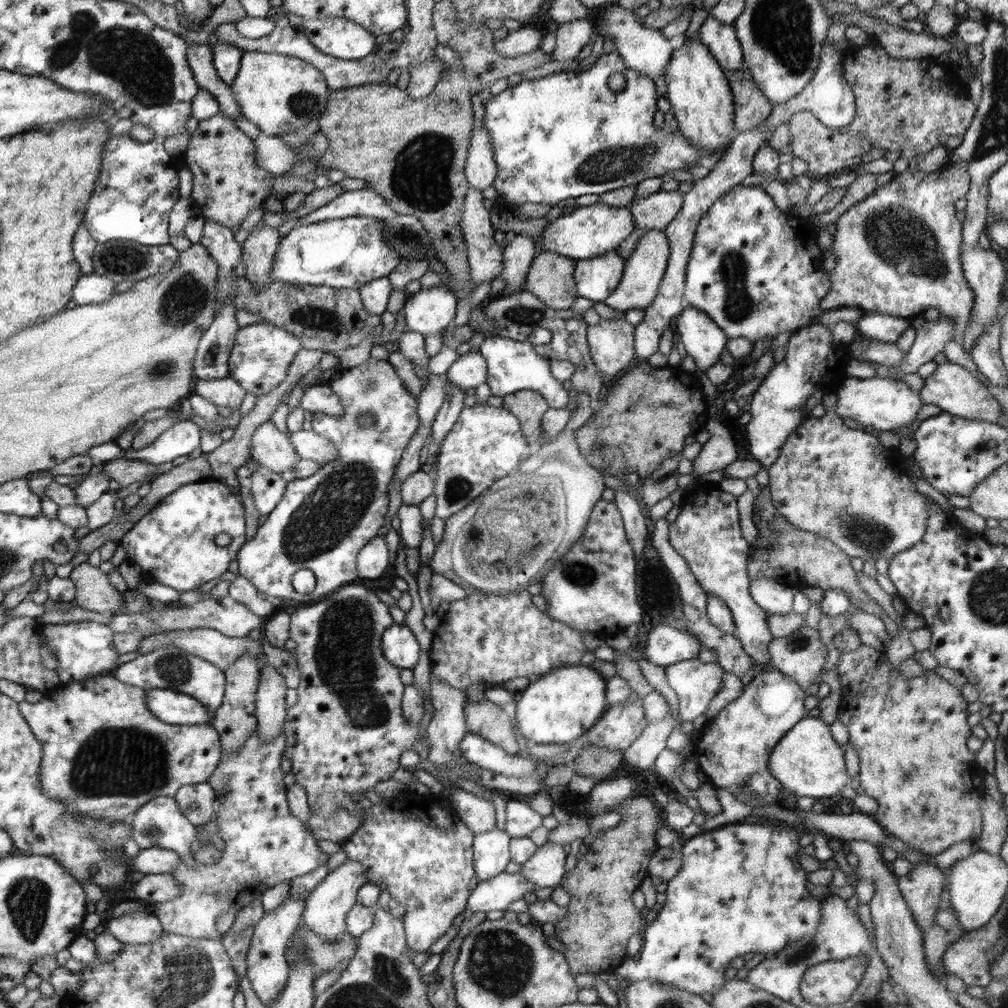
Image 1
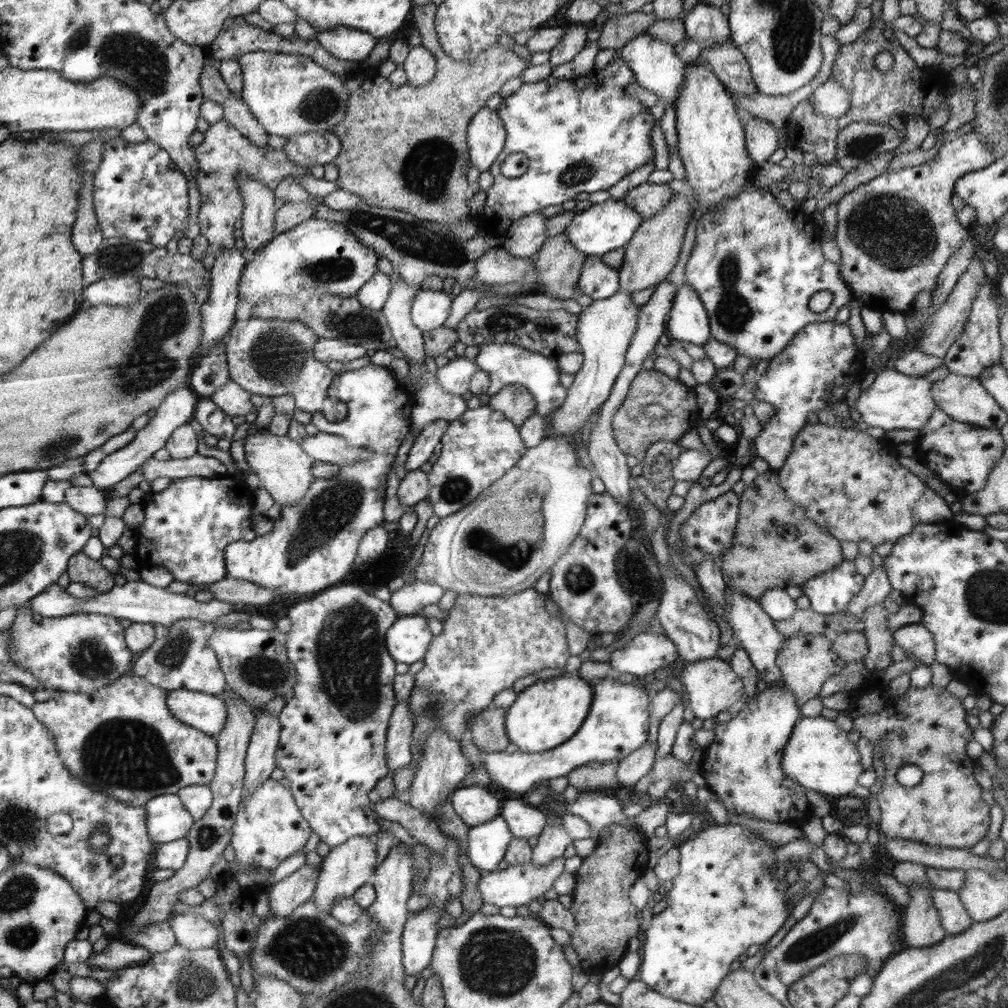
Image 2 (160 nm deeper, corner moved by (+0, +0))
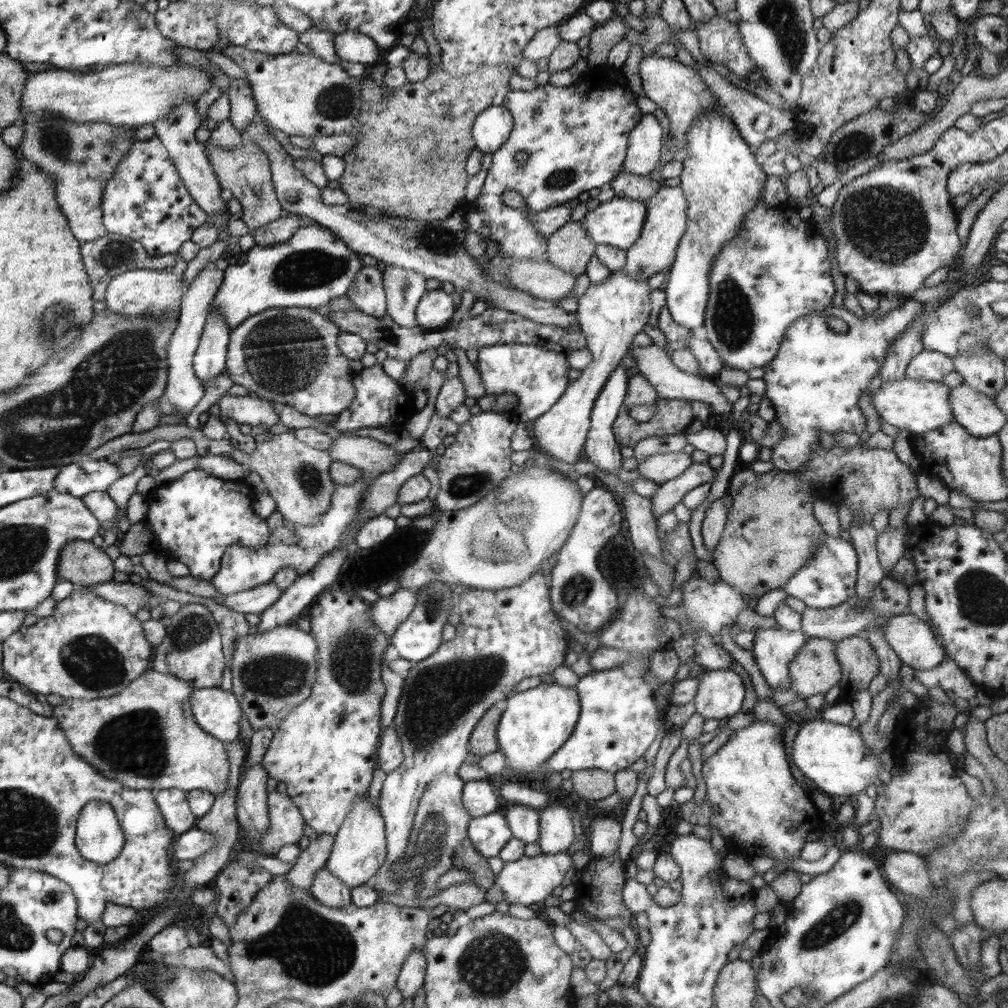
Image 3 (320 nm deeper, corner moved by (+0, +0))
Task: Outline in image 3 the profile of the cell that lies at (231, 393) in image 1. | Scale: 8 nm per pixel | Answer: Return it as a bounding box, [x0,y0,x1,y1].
[218,394,281,431]

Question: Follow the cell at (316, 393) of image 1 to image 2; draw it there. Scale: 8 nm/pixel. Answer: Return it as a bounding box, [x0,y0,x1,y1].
[226,318,348,422]

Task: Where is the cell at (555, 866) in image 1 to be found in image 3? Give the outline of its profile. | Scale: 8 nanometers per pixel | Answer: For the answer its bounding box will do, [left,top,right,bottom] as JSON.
[539,803,576,854]

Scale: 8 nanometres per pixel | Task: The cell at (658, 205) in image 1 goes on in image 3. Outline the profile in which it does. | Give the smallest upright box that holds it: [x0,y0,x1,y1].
[609,171,662,202]

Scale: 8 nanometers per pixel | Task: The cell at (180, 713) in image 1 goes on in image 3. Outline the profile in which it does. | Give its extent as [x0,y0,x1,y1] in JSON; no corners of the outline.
[189,686,244,743]

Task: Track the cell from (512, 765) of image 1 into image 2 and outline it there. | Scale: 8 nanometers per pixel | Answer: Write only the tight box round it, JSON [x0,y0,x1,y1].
[480,675,650,794]

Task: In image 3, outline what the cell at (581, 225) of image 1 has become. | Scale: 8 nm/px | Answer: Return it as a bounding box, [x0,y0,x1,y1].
[584,196,646,250]

